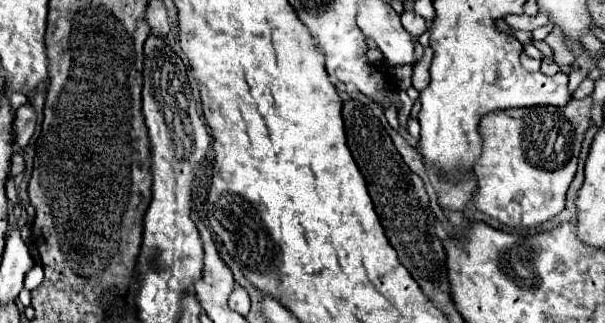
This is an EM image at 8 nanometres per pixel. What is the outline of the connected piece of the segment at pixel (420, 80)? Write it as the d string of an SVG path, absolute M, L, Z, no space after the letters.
M427 47L423 61L415 63L415 67L413 67L413 87L417 91L423 91L429 85L429 63L431 63L431 57L433 57L433 51L431 51L431 47Z

